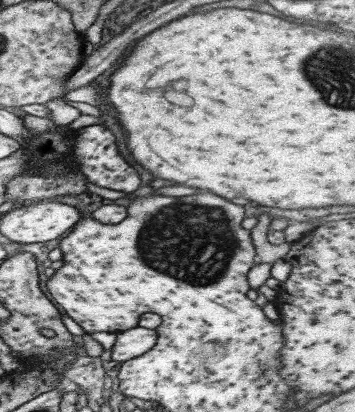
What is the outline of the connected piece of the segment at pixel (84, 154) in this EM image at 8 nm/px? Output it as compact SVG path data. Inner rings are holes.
M88 125L77 130L74 142L73 164L86 176L86 180L109 190L131 193L139 186L135 170L119 156L113 134L103 125Z

